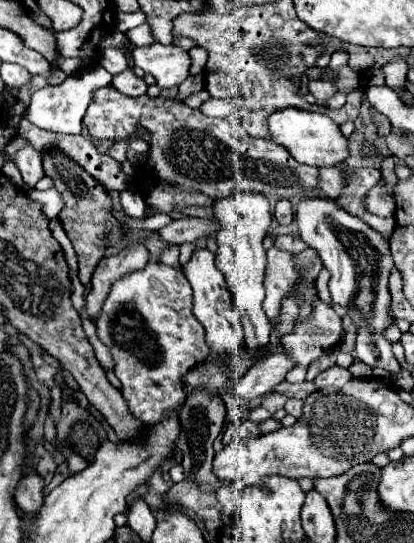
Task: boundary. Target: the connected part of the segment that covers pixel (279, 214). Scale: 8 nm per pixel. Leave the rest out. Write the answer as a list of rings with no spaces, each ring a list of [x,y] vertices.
[[[277,201],[275,205],[275,219],[281,223],[281,225],[289,225],[293,221],[293,207],[289,201]]]

